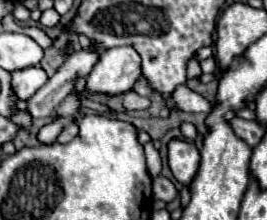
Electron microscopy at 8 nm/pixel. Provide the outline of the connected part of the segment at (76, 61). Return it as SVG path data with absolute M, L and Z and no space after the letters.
M77 51L71 53L65 63L55 71L55 75L27 101L27 111L33 117L49 117L57 105L75 89L75 81L79 77L87 77L97 63L99 53L93 51Z

